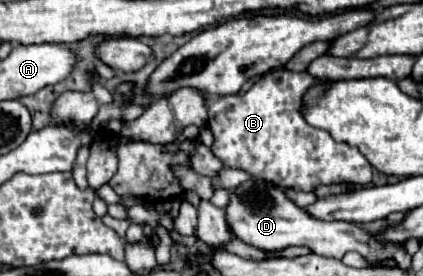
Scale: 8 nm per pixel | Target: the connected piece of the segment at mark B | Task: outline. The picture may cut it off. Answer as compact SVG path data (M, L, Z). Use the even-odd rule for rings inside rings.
M275 70L255 82L243 96L217 98L207 106L207 126L215 136L211 146L213 154L223 162L223 166L245 170L255 178L299 192L311 192L323 184L369 184L373 166L359 148L335 142L327 130L313 128L305 122L301 98L317 84L323 84L323 80L309 72Z

